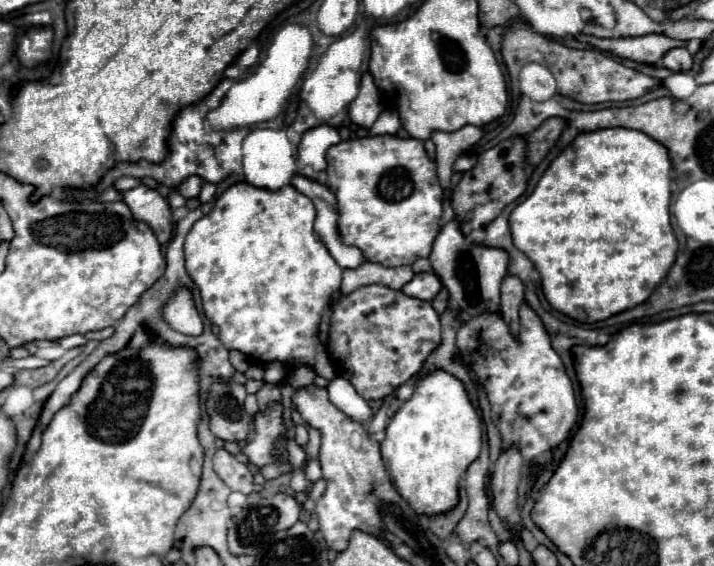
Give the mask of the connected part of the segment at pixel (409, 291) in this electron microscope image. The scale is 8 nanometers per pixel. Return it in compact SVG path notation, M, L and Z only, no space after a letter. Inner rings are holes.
M423 272L423 274L415 274L413 280L409 280L401 292L405 292L407 296L419 298L419 300L433 300L435 294L441 290L441 280L435 274Z

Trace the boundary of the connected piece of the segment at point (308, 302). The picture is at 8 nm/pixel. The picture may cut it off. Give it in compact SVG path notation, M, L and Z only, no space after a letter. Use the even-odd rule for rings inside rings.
M239 182L239 184L233 184L231 188L227 188L215 200L213 212L209 212L201 220L197 220L197 224L193 224L189 236L185 238L185 268L187 268L187 274L191 276L191 280L195 282L195 286L199 288L205 316L213 324L219 326L219 330L221 330L219 332L219 340L225 344L227 350L239 350L249 360L261 362L261 364L281 362L281 364L287 364L287 366L293 366L293 368L295 366L309 366L309 368L315 366L321 314L329 306L331 296L339 290L339 286L341 286L341 272L343 270L331 258L331 254L327 252L323 242L313 234L313 222L315 222L315 206L313 206L313 202L307 196L303 196L301 192L297 192L293 186L285 186L285 188L277 190L277 192L271 192L271 190L265 190L265 188L255 188L255 186L247 184L247 182Z

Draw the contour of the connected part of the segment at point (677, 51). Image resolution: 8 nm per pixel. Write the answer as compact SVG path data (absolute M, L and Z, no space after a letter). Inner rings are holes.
M673 48L663 56L663 66L673 72L687 72L691 68L691 54L685 48Z

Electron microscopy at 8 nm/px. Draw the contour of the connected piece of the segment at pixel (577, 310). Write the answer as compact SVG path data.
M605 128L605 130L597 130L597 132L583 132L569 146L565 146L563 152L549 164L549 168L543 172L541 180L537 182L535 190L513 208L513 212L509 216L509 228L511 228L513 244L517 244L517 250L525 252L529 256L529 260L533 262L533 266L539 270L543 294L545 294L547 302L557 312L571 316L577 322L593 324L593 322L607 320L609 316L619 314L623 310L635 308L651 296L655 286L661 282L661 278L669 272L671 264L675 262L675 252L677 252L677 238L673 234L671 218L669 218L669 202L671 202L671 176L669 176L669 172L671 172L671 160L669 160L667 148L639 130Z

